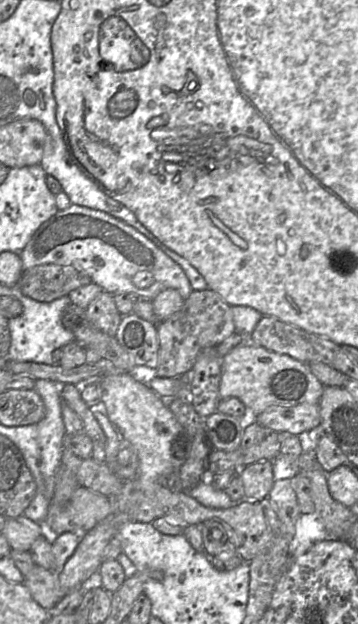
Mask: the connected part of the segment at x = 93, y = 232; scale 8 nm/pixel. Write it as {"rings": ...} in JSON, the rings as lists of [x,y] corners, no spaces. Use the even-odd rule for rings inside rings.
{"rings":[[[76,204],[59,210],[43,223],[27,243],[20,257],[25,270],[43,264],[74,266],[87,274],[92,283],[112,295],[131,293],[140,299],[152,300],[161,291],[171,288],[177,290],[186,300],[193,291],[183,269],[135,228],[108,213]]]}

